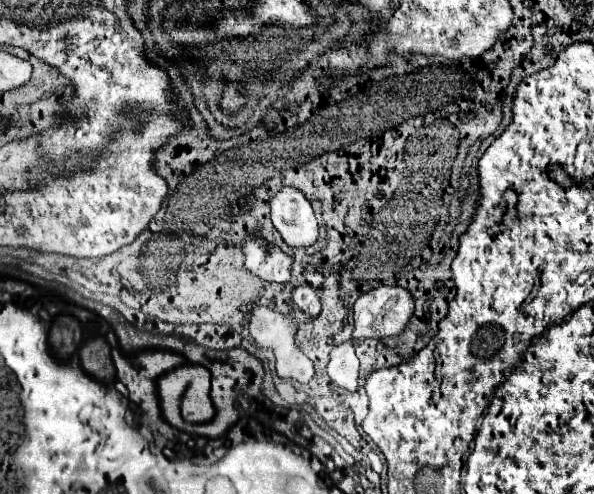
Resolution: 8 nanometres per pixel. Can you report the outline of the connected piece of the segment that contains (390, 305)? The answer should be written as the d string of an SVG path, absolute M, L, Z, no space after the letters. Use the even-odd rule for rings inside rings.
M380 284L368 292L362 292L354 304L354 338L388 338L406 330L414 314L414 298L410 290L402 286Z

